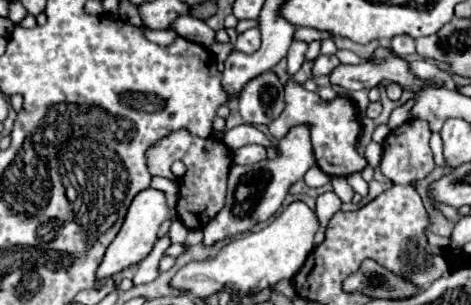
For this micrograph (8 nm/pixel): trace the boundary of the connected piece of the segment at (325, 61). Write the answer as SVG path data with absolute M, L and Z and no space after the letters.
M318 56L312 64L312 76L330 76L338 64L336 56Z

